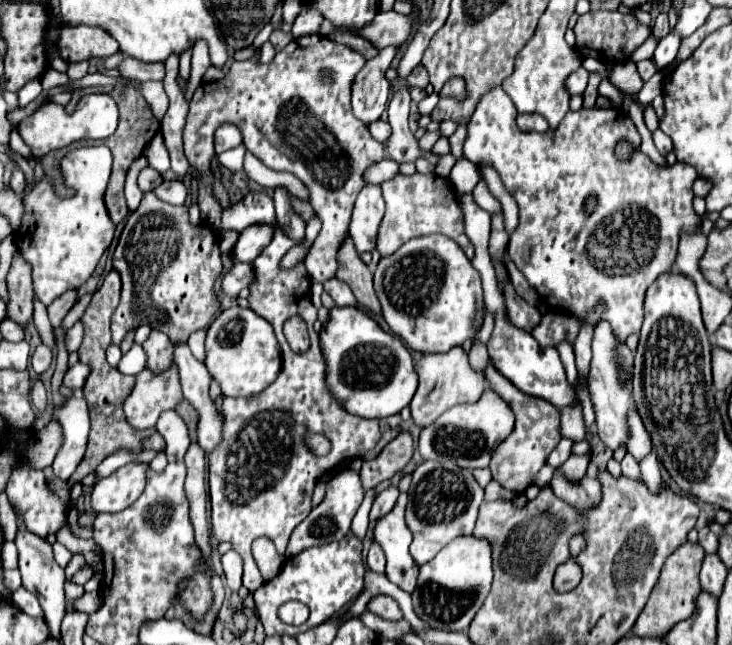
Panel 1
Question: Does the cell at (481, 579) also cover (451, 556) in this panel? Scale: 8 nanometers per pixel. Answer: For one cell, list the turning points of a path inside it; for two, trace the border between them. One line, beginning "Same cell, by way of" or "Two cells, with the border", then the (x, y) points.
Same cell, by way of (466, 569)

